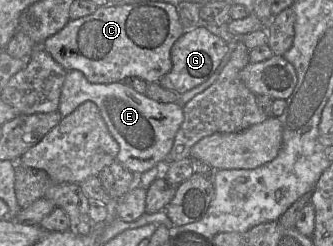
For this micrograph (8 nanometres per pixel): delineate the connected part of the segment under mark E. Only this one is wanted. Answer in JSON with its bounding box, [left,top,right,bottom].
[59,70,184,175]

